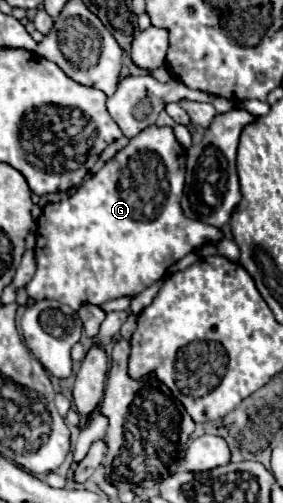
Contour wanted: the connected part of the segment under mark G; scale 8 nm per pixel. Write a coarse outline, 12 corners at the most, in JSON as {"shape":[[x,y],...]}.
{"shape":[[146,127],[38,219],[34,301],[136,297],[224,233]]}

